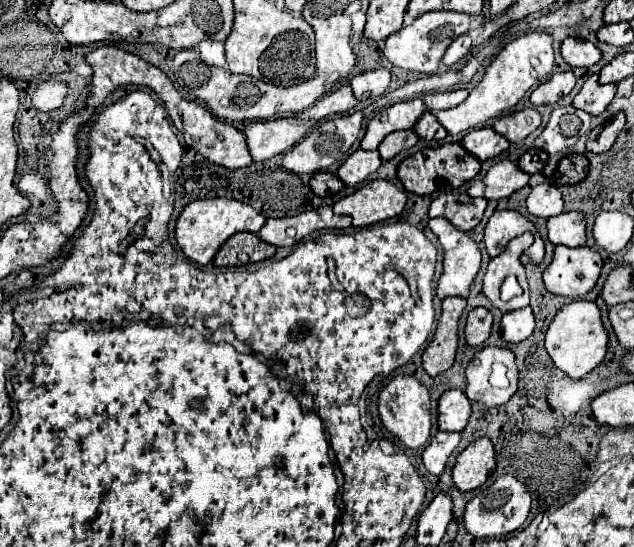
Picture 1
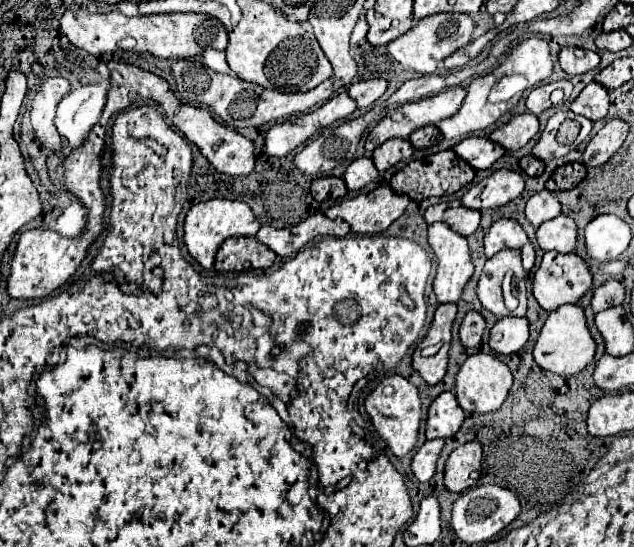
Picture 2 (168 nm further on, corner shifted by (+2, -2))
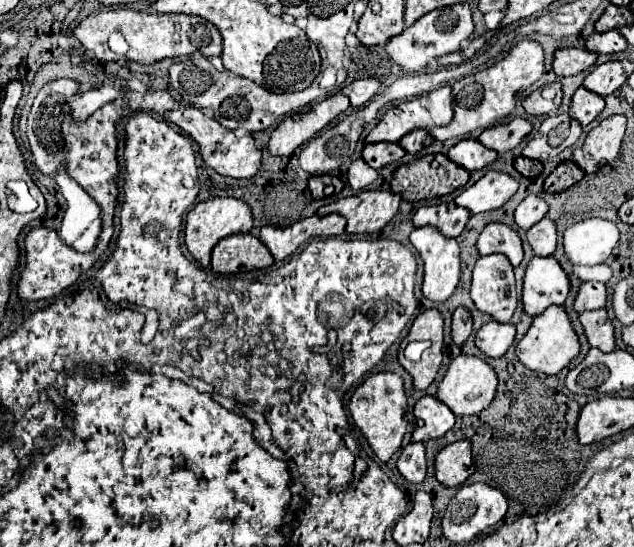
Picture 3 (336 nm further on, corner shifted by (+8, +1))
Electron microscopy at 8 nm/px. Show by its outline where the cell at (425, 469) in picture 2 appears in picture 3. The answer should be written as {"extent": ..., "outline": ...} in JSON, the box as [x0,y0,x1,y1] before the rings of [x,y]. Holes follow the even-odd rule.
{"extent":[397,443,427,483],"outline":[[[409,443],[401,457],[397,459],[397,469],[399,473],[409,481],[409,483],[423,483],[427,475],[427,465],[425,465],[425,445],[423,443]]]}

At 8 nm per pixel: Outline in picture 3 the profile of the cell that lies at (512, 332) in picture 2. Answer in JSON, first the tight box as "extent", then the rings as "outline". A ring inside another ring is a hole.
{"extent":[475,321,515,357],"outline":[[[491,321],[487,325],[483,325],[479,331],[477,331],[477,337],[475,337],[475,345],[479,351],[483,351],[487,357],[501,357],[505,355],[505,351],[511,347],[515,339],[515,327],[509,325],[509,323],[497,323],[497,321]]]}

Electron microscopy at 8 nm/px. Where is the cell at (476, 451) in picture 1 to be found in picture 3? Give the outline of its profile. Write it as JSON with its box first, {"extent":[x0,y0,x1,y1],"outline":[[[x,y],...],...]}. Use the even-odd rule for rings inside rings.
{"extent":[435,441,473,487],"outline":[[[455,441],[441,449],[435,457],[435,477],[445,487],[457,487],[473,475],[473,461],[471,461],[471,443],[469,441]]]}

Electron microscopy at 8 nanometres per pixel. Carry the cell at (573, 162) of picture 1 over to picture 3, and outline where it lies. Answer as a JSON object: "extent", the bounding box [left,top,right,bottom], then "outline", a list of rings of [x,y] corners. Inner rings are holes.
{"extent":[545,161,585,193],"outline":[[[563,161],[547,179],[545,179],[545,191],[547,193],[561,193],[569,187],[573,187],[577,181],[581,181],[585,175],[583,169],[579,169],[573,161]]]}

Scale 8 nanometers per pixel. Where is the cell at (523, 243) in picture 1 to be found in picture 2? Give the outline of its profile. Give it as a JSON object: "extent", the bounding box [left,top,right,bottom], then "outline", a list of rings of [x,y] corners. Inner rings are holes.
{"extent":[477,250,527,318],"outline":[[[501,250],[491,260],[485,262],[483,274],[477,284],[477,296],[489,312],[493,312],[497,318],[505,316],[525,316],[527,312],[527,298],[525,298],[525,284],[523,284],[523,266],[521,266],[521,254],[517,250]],[[513,270],[515,272],[515,290],[521,298],[519,310],[507,310],[501,296],[501,282],[505,274]]]}

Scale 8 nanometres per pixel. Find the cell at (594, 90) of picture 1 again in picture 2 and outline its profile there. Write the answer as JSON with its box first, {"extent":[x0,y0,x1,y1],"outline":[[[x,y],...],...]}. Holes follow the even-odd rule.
{"extent":[569,82,609,120],"outline":[[[591,82],[569,104],[569,108],[575,114],[581,114],[589,120],[601,120],[607,116],[607,110],[609,110],[609,92],[607,92],[607,88],[601,88],[601,84]]]}

